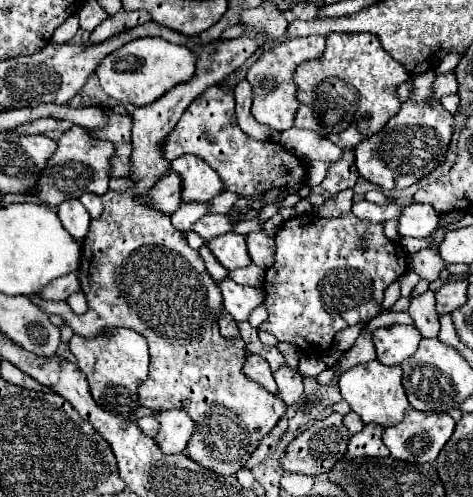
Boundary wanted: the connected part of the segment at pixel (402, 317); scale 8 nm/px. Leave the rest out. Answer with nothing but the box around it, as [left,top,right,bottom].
[362,311,413,332]

